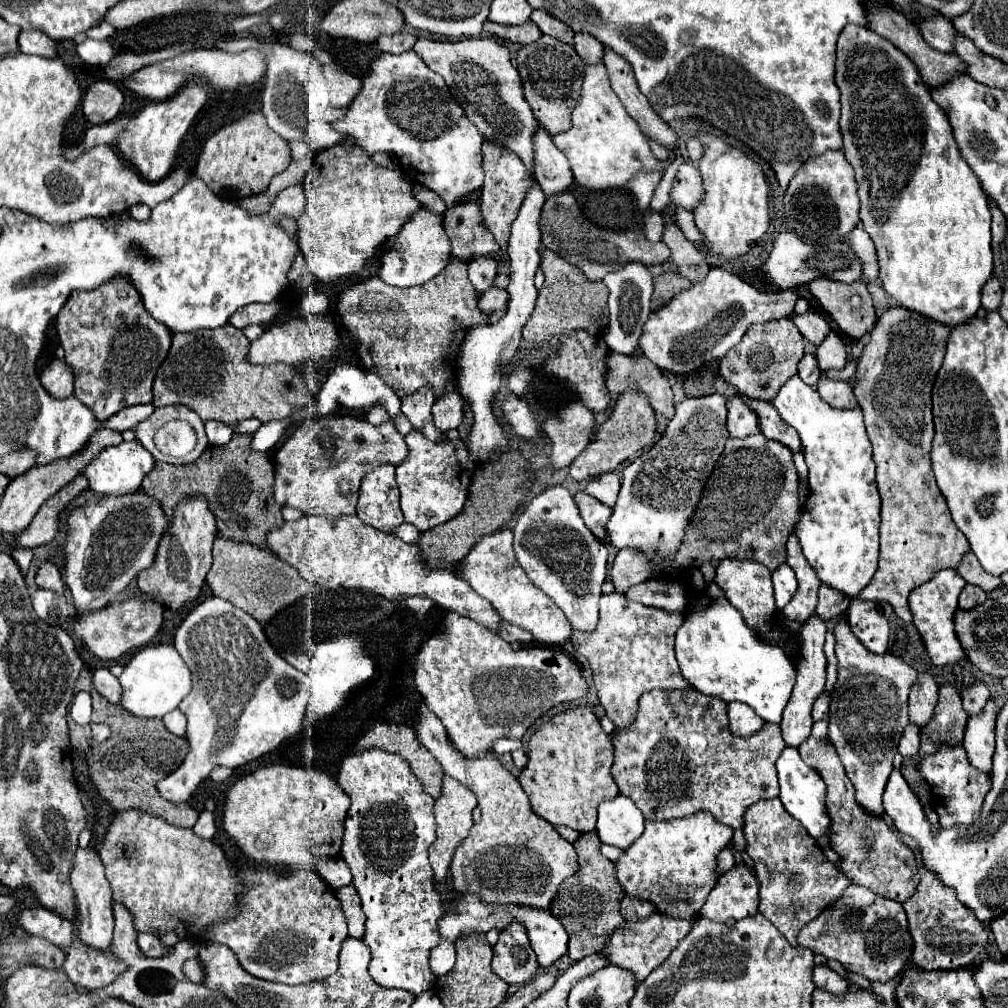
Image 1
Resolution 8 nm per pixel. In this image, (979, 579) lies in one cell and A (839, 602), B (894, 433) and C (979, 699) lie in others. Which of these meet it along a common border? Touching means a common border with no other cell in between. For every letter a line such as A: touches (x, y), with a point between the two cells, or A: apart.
A: apart
B: touches (962, 558)
C: apart

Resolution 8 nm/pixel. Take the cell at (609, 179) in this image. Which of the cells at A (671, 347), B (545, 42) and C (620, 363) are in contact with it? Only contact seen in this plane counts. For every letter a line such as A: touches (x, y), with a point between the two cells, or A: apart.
A: apart
B: touches (576, 105)
C: apart

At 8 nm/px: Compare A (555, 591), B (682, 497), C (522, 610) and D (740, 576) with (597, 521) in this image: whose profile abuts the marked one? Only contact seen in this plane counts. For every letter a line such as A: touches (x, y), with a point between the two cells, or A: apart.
A: touches (584, 522)
B: touches (605, 524)
C: apart
D: apart

